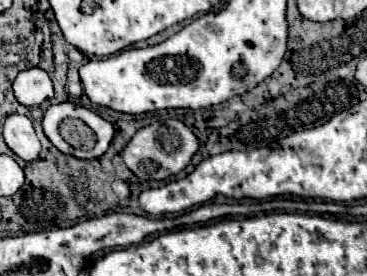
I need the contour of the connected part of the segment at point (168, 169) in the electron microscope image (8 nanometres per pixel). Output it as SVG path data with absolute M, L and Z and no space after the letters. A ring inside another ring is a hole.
M168 119L168 121L158 121L158 123L152 123L148 127L142 127L126 145L122 157L124 157L126 167L138 179L162 181L162 179L168 179L168 177L180 173L192 161L198 147L200 145L198 145L196 135L182 121Z

